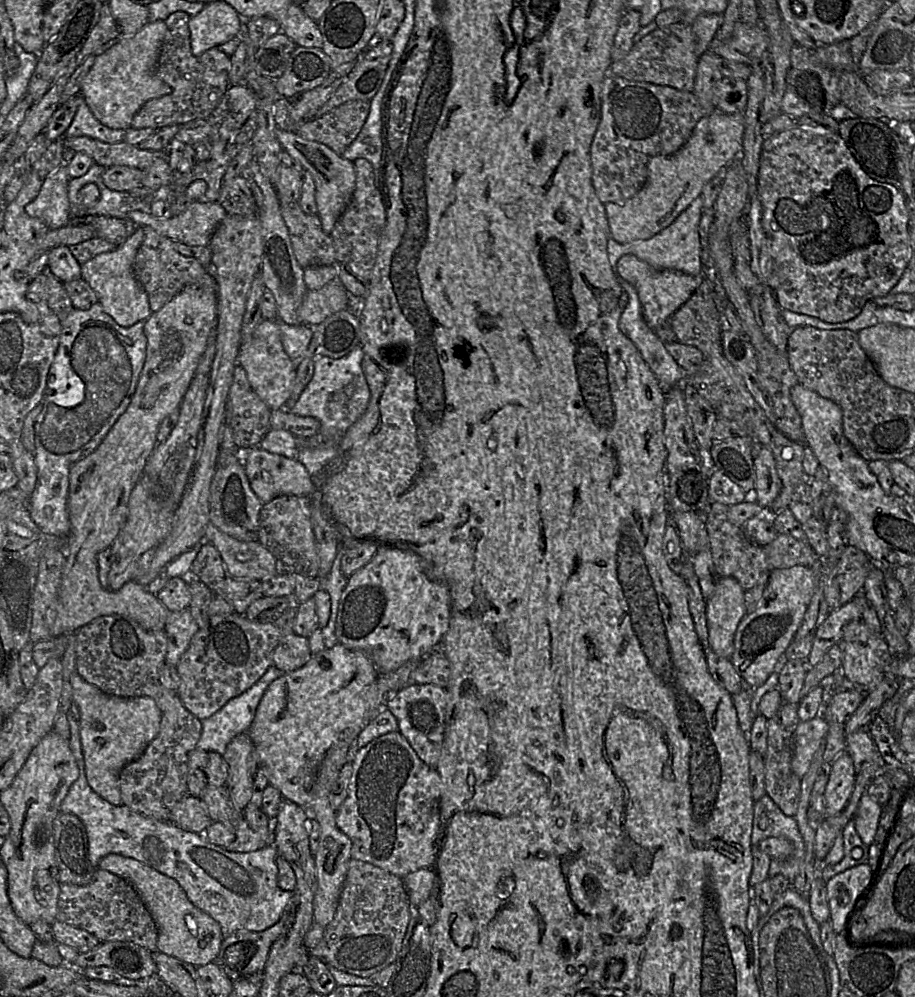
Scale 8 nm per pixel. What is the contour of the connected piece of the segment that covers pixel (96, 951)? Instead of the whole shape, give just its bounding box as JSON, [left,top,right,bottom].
[66,942,156,981]

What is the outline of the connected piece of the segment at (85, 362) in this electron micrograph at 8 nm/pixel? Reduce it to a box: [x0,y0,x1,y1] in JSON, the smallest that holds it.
[27,302,146,538]

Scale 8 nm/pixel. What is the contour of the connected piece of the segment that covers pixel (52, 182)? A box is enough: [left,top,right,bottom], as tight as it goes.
[25,162,70,230]

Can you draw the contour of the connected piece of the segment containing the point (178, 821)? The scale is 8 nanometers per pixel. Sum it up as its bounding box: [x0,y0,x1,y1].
[168,795,212,834]

